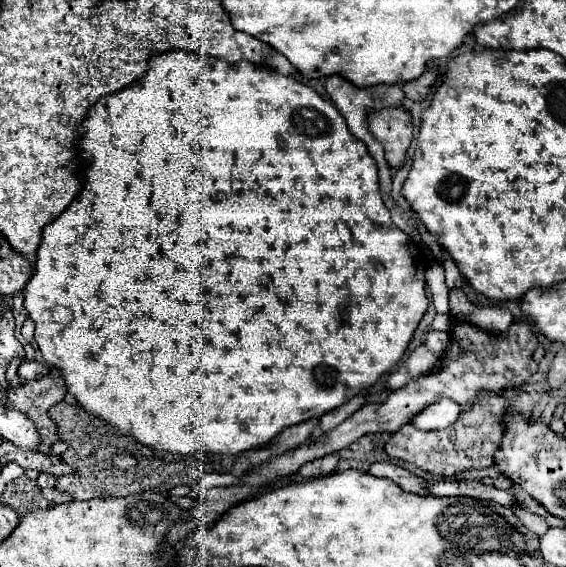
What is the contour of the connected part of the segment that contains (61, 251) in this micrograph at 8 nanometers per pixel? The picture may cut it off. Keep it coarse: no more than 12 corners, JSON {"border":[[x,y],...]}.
{"border":[[167,51],[25,309],[117,435],[237,455],[429,307],[313,87]]}

